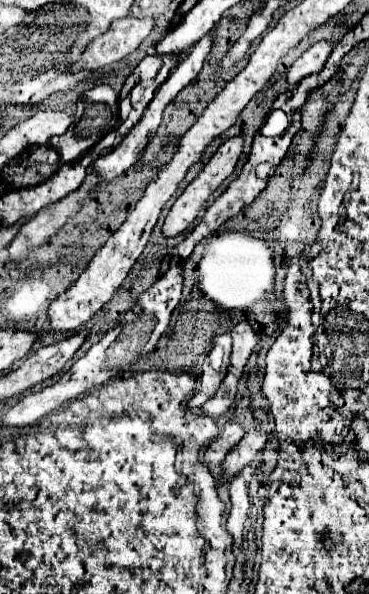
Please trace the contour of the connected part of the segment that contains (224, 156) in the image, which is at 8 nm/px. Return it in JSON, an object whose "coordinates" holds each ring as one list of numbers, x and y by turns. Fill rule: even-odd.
{"coordinates":[[230,137,228,141,224,141,224,143,220,145,220,149,216,151,216,155,210,159,210,163,198,173,198,177,184,189,184,193,182,193,182,195,176,199,176,203,172,205,168,217,164,219,164,225,162,225,162,235,164,235,164,237,176,237,176,235,182,233,184,229,188,229,188,225,196,219,196,215,198,215,202,203,206,203,206,201,210,199,210,195,218,189,218,185,220,185,226,177,232,175,234,165,236,165,240,153,242,153,242,137]]}

